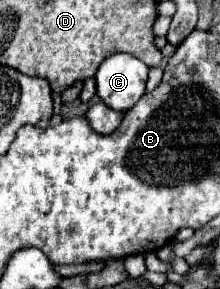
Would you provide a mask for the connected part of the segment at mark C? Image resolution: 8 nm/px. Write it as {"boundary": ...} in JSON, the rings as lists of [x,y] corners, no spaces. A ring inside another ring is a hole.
{"boundary":[[[114,54],[100,64],[94,78],[102,102],[112,110],[126,112],[146,90],[148,66],[130,54]]]}

